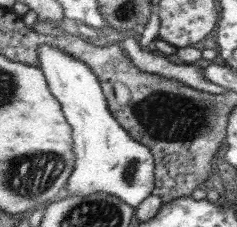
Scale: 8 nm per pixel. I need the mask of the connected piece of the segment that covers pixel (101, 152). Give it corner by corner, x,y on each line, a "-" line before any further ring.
47,43
40,47
40,67
74,129
77,164
66,185
68,197
102,192
123,199
135,209
139,208
156,189
156,161
150,146
137,141
111,113
102,82
85,61
67,53
62,46

